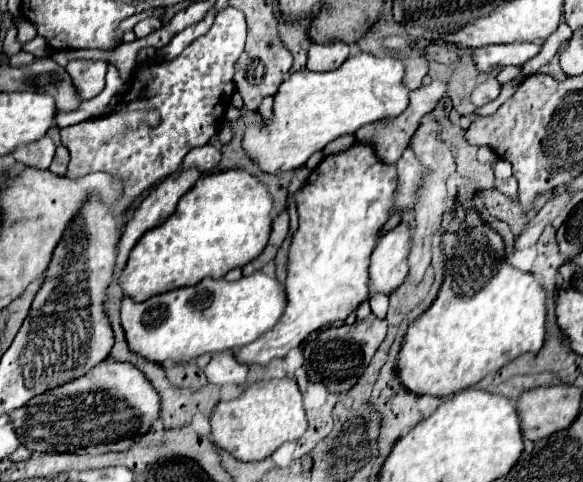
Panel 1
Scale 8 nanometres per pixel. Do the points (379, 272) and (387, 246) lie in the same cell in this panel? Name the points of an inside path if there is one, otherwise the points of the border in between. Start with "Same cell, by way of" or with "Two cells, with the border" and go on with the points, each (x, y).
Same cell, by way of (384, 259)

